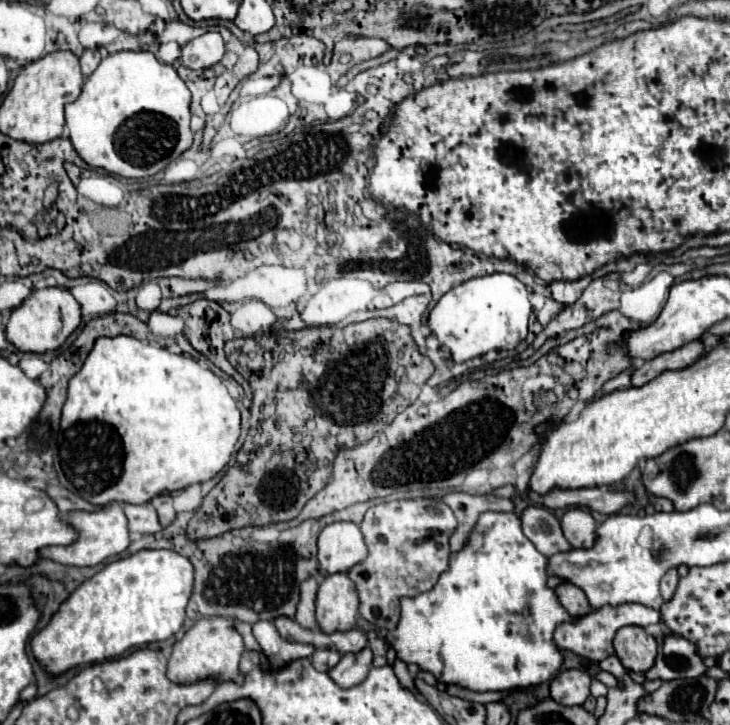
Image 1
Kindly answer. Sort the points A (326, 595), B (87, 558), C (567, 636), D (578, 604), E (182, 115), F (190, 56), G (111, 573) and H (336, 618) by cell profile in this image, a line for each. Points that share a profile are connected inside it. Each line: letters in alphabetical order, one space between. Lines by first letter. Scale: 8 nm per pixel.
A H
B
C
D
E
F
G

